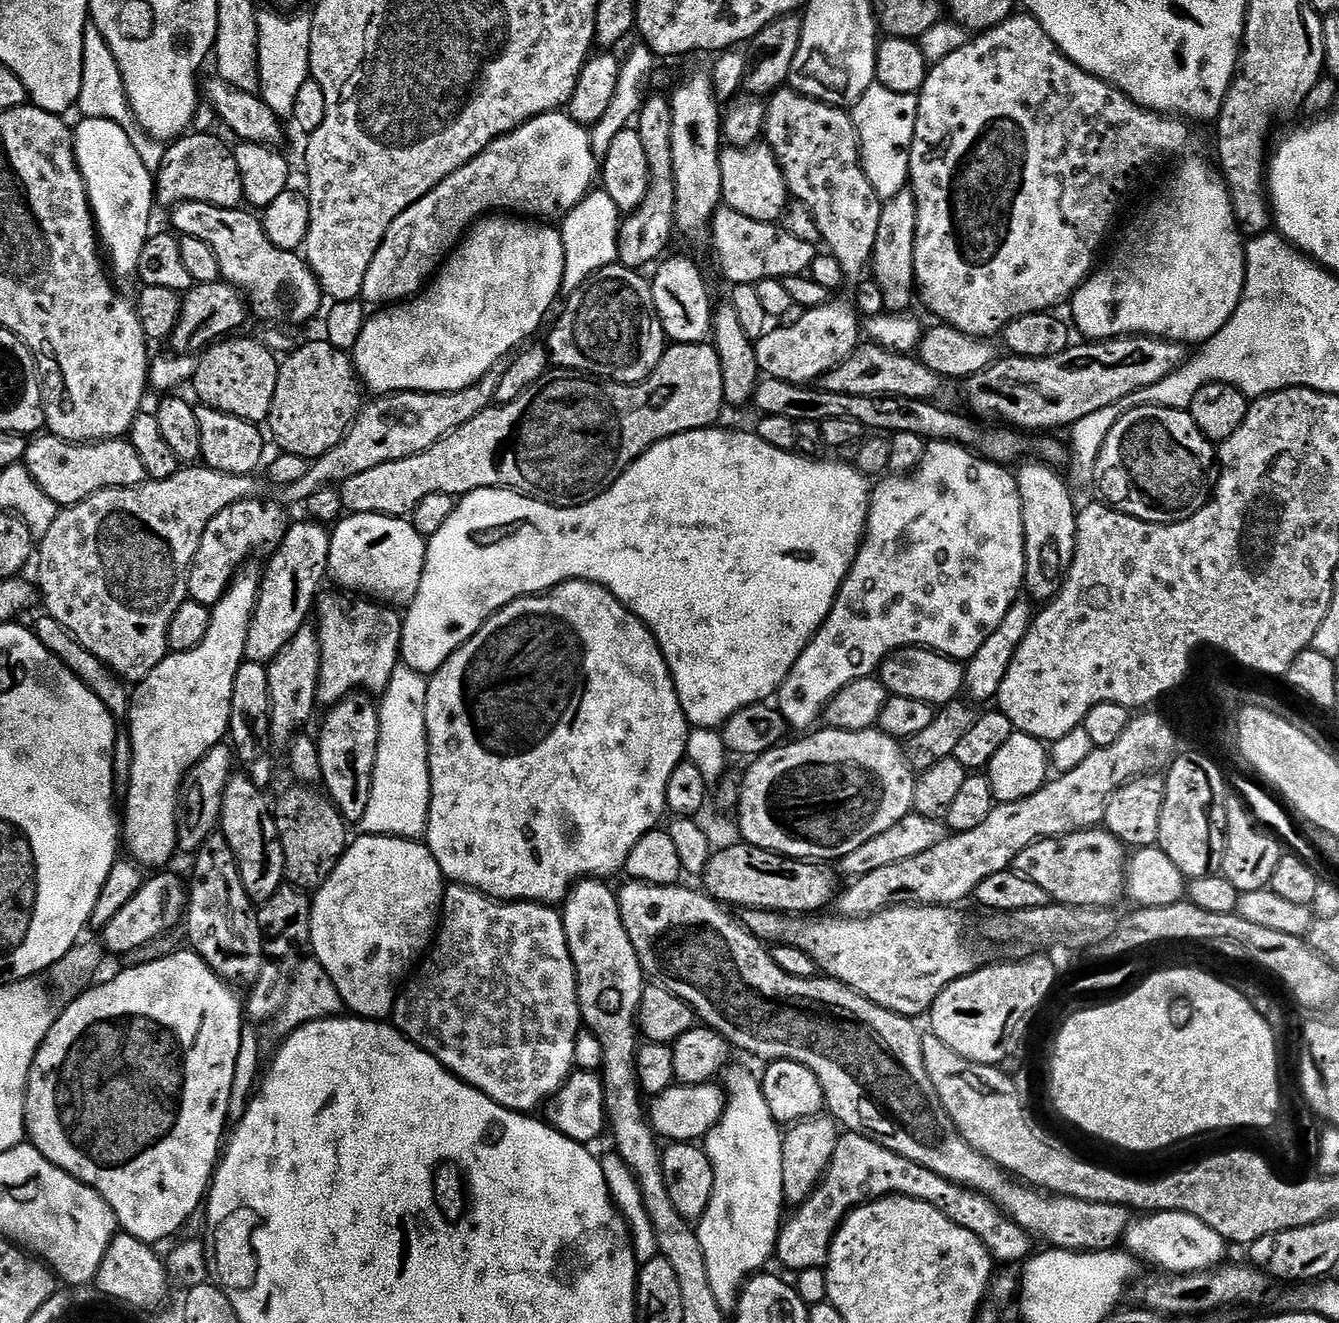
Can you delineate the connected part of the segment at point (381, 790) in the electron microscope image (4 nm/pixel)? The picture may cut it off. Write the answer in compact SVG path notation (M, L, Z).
M398 666L379 697L378 758L370 790L370 806L366 806L366 814L362 814L358 825L363 835L420 840L428 831L432 779L428 769L427 693L425 673Z

